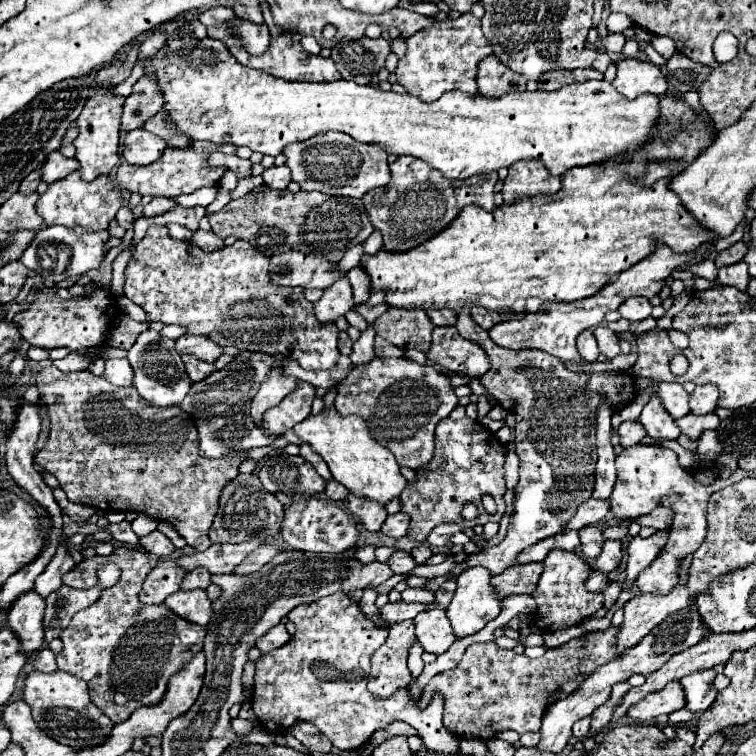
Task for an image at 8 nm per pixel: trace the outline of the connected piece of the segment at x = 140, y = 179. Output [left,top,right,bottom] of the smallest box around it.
[117,142,235,198]

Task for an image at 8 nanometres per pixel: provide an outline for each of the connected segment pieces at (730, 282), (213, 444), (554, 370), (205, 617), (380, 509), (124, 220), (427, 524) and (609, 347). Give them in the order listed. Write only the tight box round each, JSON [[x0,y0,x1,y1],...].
[[719,264,749,292],[181,350,335,458],[457,308,635,574],[165,590,213,626],[345,494,387,532],[115,208,135,230],[401,418,507,542],[593,326,621,358]]

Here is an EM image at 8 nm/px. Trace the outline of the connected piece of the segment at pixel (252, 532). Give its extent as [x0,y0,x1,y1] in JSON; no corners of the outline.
[209,474,285,544]

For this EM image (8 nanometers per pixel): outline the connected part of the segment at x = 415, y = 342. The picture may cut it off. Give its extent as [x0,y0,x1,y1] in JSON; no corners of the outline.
[373,308,433,352]

